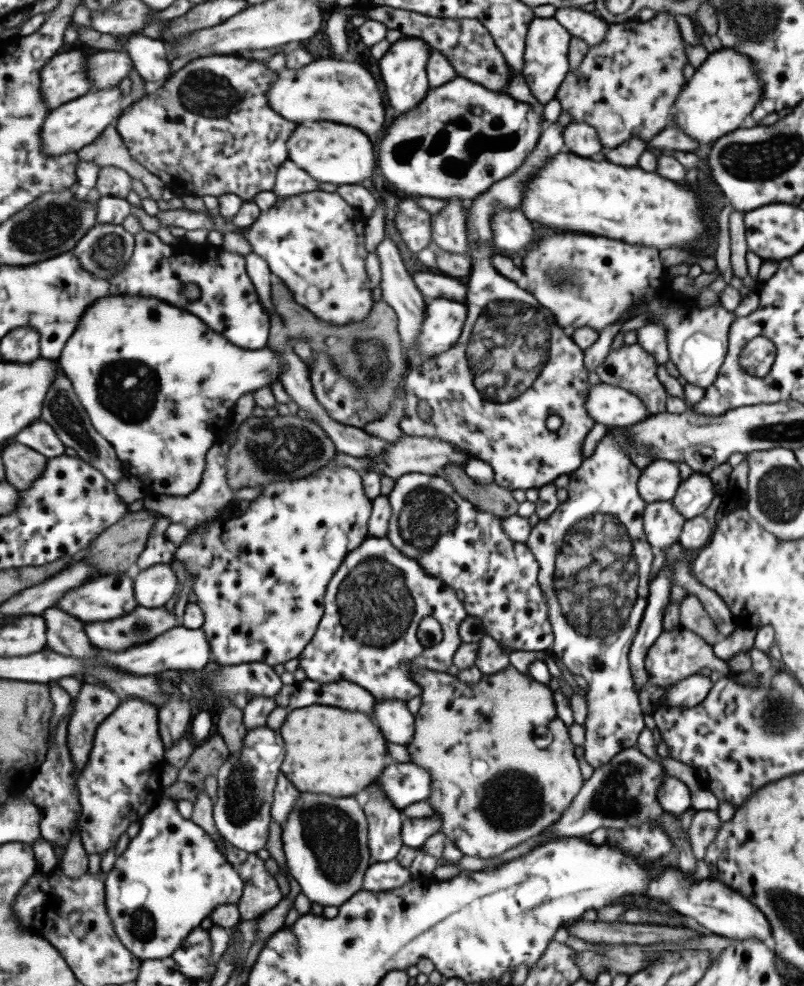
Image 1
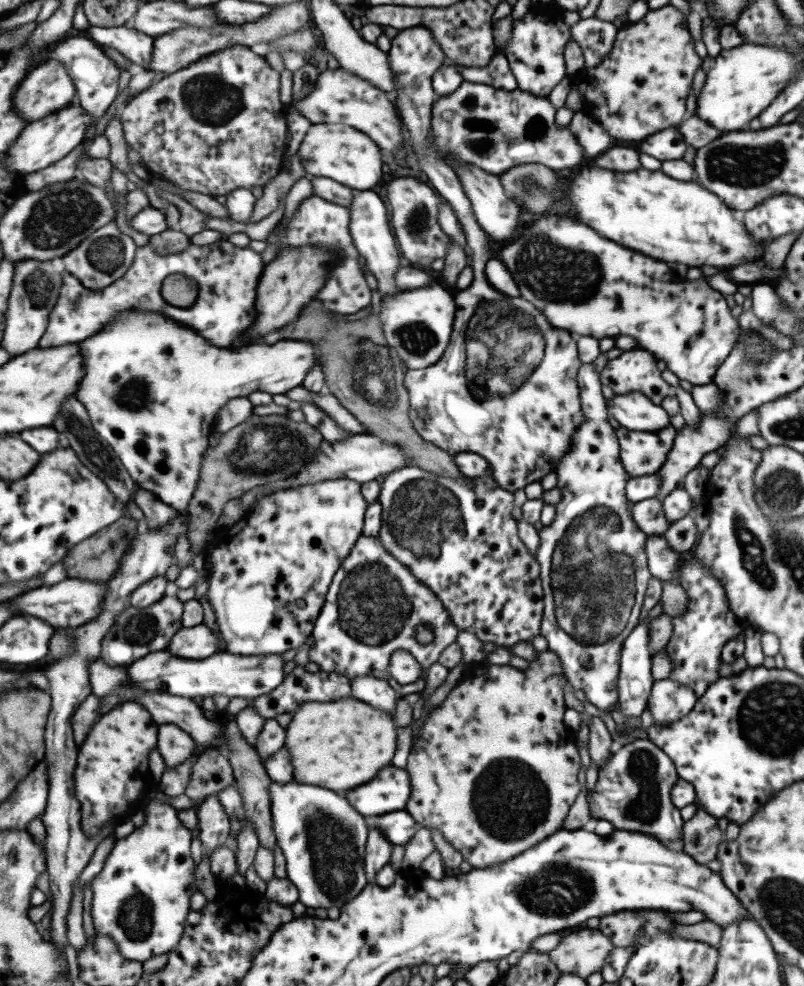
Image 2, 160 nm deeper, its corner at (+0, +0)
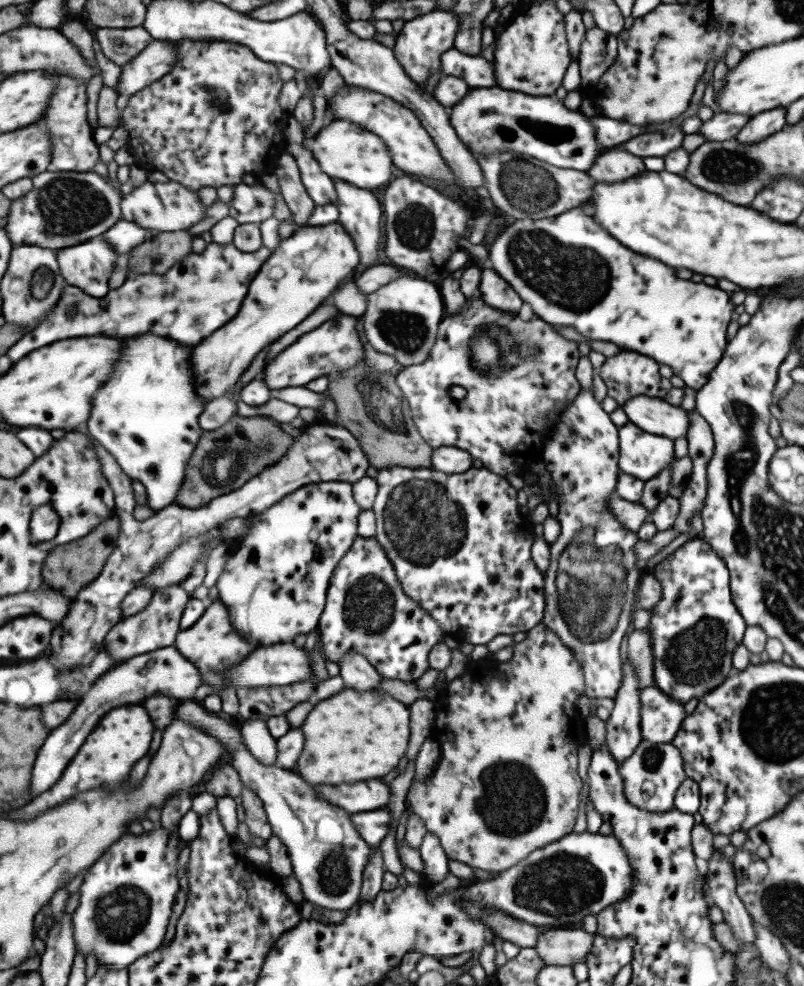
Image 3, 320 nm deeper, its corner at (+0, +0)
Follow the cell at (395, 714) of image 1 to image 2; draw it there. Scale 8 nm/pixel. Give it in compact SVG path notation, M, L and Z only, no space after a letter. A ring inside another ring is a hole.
M359 675L357 679L353 679L351 689L353 689L353 698L369 702L371 706L375 706L391 716L397 710L397 701L402 698L387 680L371 675Z

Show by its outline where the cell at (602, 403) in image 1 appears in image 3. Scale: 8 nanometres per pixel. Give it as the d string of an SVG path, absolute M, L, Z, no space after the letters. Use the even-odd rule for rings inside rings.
M633 396L620 407L626 414L627 422L647 434L675 440L683 438L689 426L688 410L657 397Z

